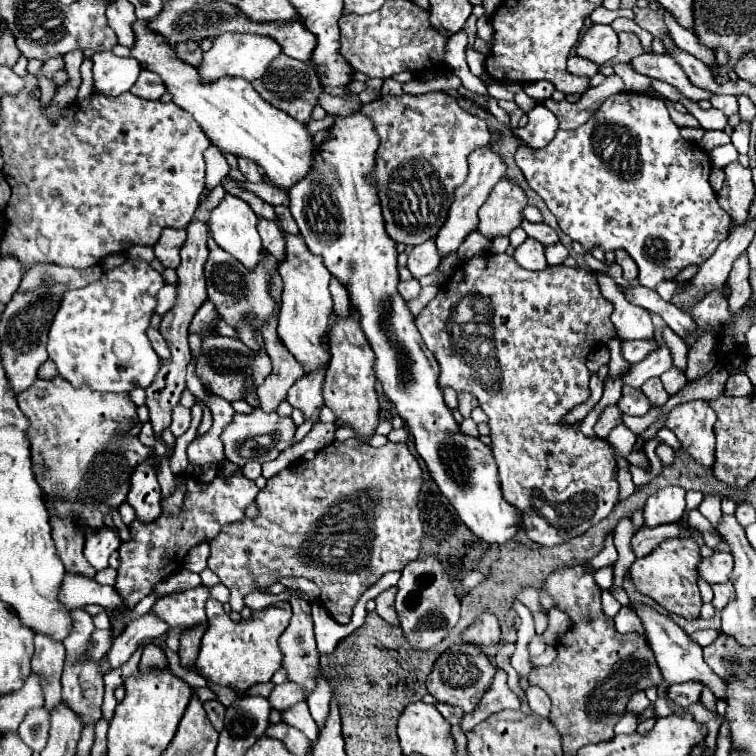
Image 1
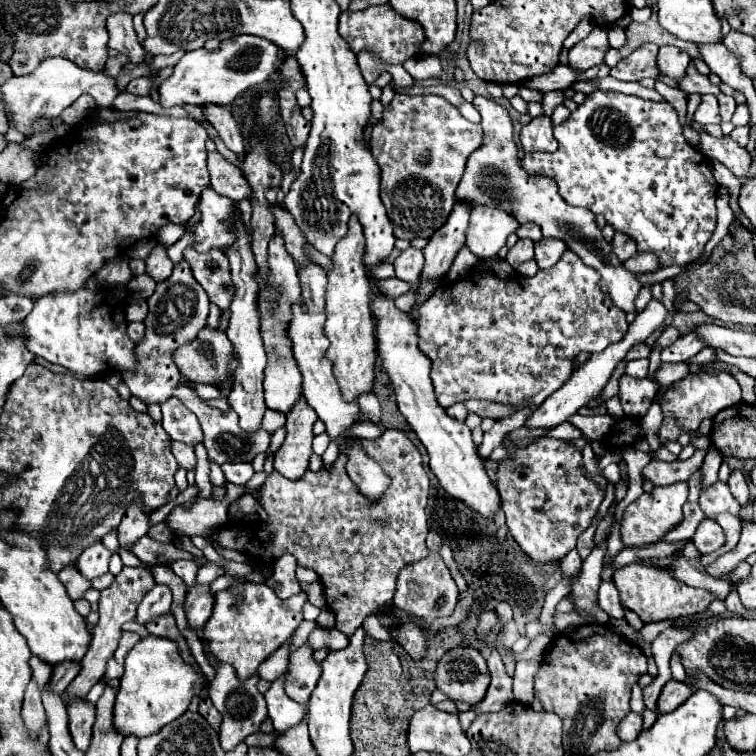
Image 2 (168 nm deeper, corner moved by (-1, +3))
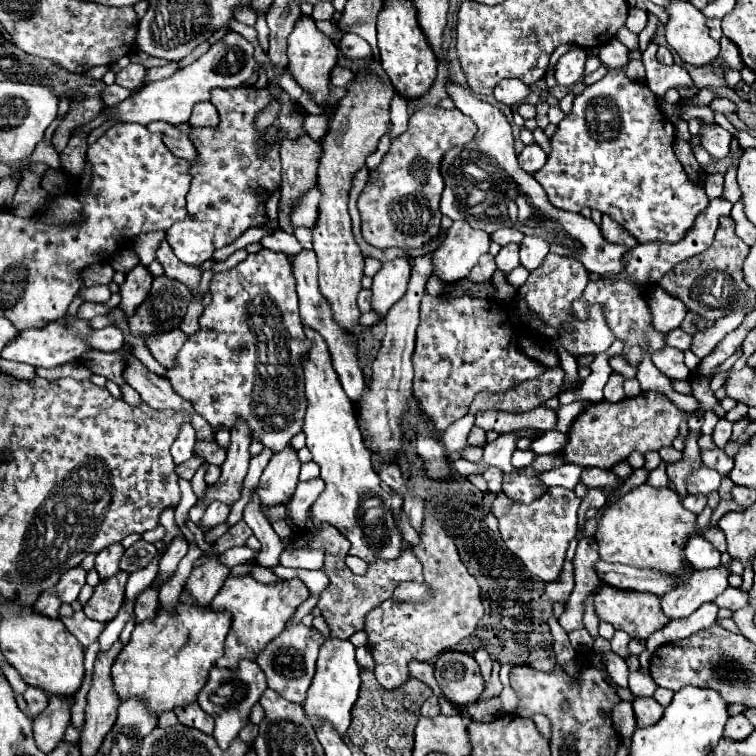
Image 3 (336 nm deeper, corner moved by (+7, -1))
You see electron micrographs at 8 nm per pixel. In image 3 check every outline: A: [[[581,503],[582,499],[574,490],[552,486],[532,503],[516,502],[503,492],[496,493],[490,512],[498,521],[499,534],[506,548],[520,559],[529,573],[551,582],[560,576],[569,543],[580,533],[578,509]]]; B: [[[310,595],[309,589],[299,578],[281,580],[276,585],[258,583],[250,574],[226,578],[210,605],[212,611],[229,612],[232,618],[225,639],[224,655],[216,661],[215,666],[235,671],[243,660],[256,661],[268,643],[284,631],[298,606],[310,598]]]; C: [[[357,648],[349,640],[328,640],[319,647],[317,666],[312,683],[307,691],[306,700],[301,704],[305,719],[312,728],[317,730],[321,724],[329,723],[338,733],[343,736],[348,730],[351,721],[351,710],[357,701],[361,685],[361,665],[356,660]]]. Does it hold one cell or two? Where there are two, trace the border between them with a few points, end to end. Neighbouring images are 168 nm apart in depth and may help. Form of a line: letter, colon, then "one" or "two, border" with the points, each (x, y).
A: one
B: one
C: one

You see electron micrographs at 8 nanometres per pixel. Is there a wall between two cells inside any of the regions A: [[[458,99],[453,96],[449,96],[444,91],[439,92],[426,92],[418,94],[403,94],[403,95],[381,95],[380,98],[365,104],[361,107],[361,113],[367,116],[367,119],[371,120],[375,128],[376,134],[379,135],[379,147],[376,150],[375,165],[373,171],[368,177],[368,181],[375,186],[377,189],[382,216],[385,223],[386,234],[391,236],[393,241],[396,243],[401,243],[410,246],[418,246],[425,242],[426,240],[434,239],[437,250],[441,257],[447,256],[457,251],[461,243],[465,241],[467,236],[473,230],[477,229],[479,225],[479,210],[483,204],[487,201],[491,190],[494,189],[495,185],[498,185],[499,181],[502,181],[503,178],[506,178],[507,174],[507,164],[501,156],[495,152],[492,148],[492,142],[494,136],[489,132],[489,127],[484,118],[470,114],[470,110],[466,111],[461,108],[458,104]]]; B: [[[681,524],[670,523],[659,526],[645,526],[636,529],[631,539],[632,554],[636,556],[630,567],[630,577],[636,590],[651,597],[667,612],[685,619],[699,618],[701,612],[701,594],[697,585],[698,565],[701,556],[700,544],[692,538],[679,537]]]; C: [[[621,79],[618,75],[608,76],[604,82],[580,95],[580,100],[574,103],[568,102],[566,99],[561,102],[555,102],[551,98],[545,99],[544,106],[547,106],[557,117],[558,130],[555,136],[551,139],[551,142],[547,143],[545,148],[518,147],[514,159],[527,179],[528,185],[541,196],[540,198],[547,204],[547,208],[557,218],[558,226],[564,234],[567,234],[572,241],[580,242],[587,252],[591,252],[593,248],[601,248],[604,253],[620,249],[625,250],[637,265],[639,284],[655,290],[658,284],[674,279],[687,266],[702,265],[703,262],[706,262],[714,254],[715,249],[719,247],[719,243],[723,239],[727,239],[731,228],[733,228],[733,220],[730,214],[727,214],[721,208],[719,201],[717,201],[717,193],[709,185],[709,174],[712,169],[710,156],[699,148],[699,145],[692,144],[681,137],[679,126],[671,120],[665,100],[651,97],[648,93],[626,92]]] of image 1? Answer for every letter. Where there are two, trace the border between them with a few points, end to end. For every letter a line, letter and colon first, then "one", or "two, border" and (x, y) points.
A: two, border (491, 144), (475, 148), (466, 157), (466, 177), (454, 190), (446, 219), (434, 239)
B: two, border (678, 537), (664, 539), (649, 553), (636, 558)
C: two, border (624, 91), (613, 93), (580, 126), (573, 129), (558, 129)

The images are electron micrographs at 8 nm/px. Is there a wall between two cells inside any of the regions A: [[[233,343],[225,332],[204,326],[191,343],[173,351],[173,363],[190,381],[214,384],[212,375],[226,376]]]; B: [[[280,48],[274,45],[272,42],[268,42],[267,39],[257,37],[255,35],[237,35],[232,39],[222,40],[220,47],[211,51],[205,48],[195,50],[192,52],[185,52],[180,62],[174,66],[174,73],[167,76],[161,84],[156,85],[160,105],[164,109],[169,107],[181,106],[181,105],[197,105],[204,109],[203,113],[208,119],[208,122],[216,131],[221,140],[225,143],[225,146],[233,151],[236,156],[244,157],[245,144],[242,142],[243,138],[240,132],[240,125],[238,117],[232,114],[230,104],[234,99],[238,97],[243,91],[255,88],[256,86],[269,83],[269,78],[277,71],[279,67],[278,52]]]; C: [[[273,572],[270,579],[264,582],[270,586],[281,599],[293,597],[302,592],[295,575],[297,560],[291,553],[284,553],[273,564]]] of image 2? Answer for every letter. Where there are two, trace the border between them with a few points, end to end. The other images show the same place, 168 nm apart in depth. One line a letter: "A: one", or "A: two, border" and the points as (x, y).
A: one
B: two, border (229, 106), (208, 103), (202, 107)
C: one

